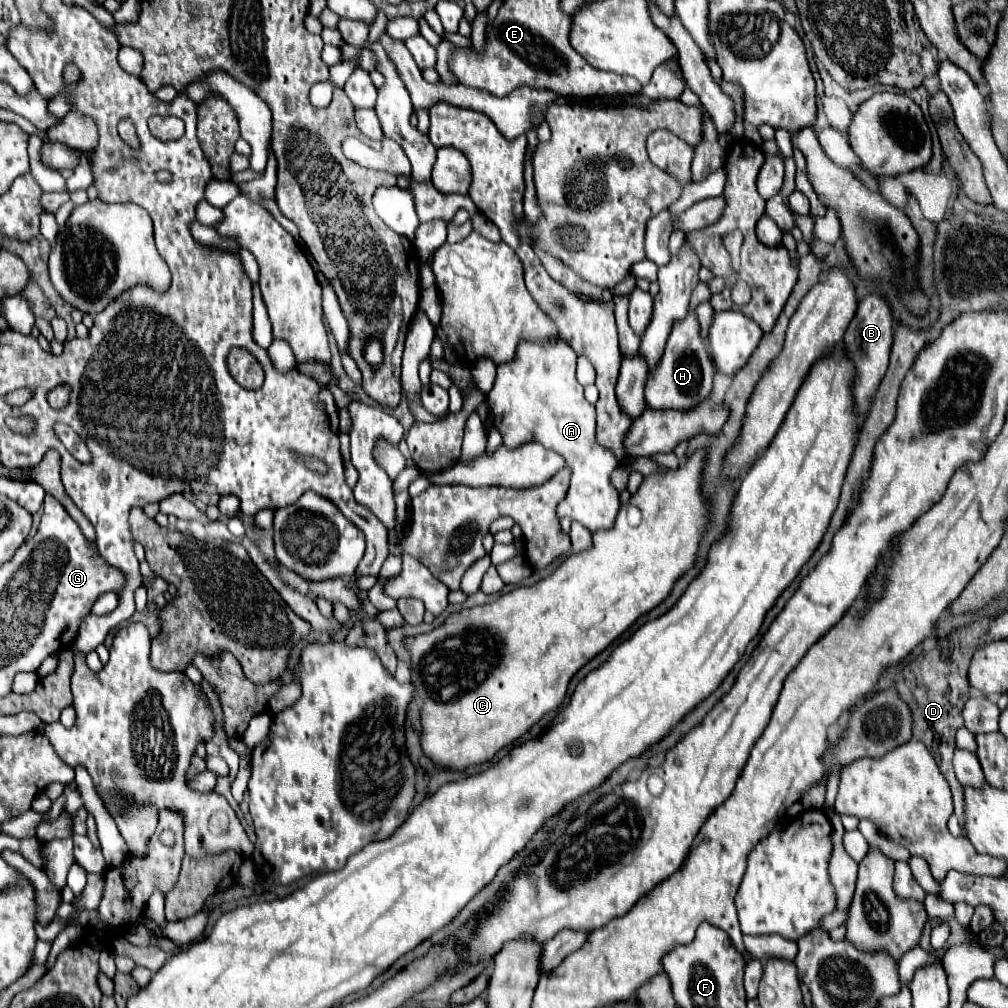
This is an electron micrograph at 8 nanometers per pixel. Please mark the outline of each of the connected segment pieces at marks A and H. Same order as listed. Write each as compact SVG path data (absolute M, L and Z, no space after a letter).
M563 339L545 341L545 343L523 341L521 345L517 345L517 355L513 357L513 361L497 365L497 379L493 389L487 393L487 397L491 399L491 411L495 417L493 425L501 431L503 443L507 447L517 447L525 441L539 441L547 449L553 449L565 457L573 473L571 473L569 493L559 503L557 515L559 517L567 515L573 521L583 523L591 533L595 533L599 529L609 529L613 525L621 501L617 489L611 483L611 473L615 471L615 455L609 449L595 443L595 406L583 397L583 387L575 377L575 361L577 361L577 353Z
M689 311L689 315L677 323L673 323L673 331L669 333L665 351L645 385L647 405L653 409L693 409L703 399L709 397L713 387L713 365L705 347L705 341L699 331L697 315Z

